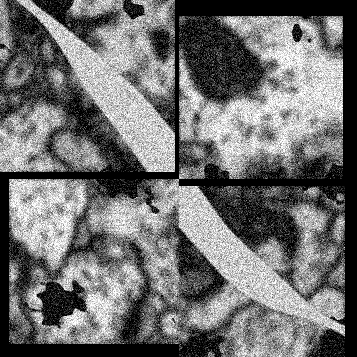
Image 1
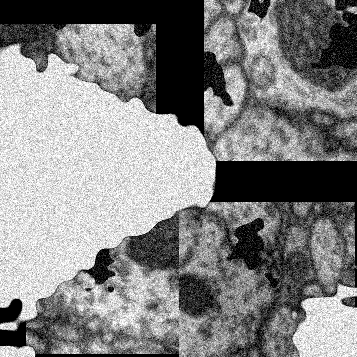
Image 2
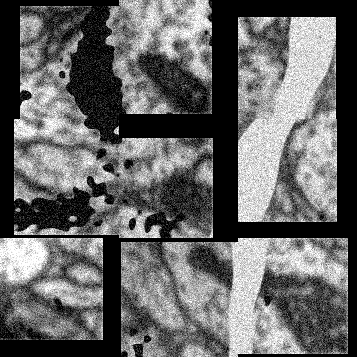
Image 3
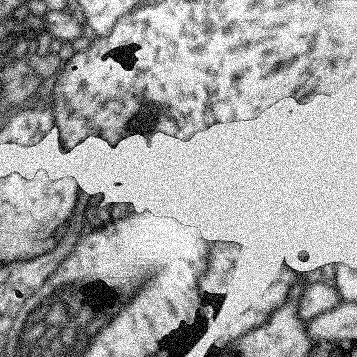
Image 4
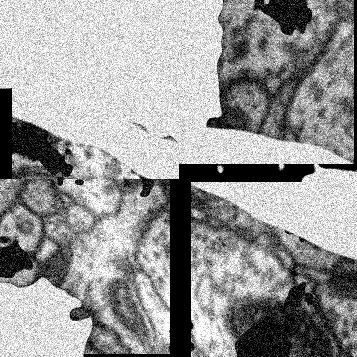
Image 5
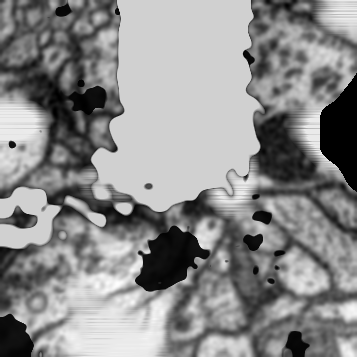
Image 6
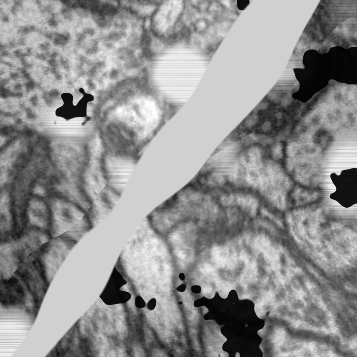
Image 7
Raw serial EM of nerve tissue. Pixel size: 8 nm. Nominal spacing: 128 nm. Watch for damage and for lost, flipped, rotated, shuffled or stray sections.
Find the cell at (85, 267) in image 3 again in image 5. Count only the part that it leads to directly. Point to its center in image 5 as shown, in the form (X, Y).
(44, 255)

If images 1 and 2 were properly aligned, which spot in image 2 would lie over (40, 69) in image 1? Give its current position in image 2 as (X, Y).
(282, 294)

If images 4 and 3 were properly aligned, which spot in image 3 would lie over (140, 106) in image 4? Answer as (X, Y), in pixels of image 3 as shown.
(200, 89)

